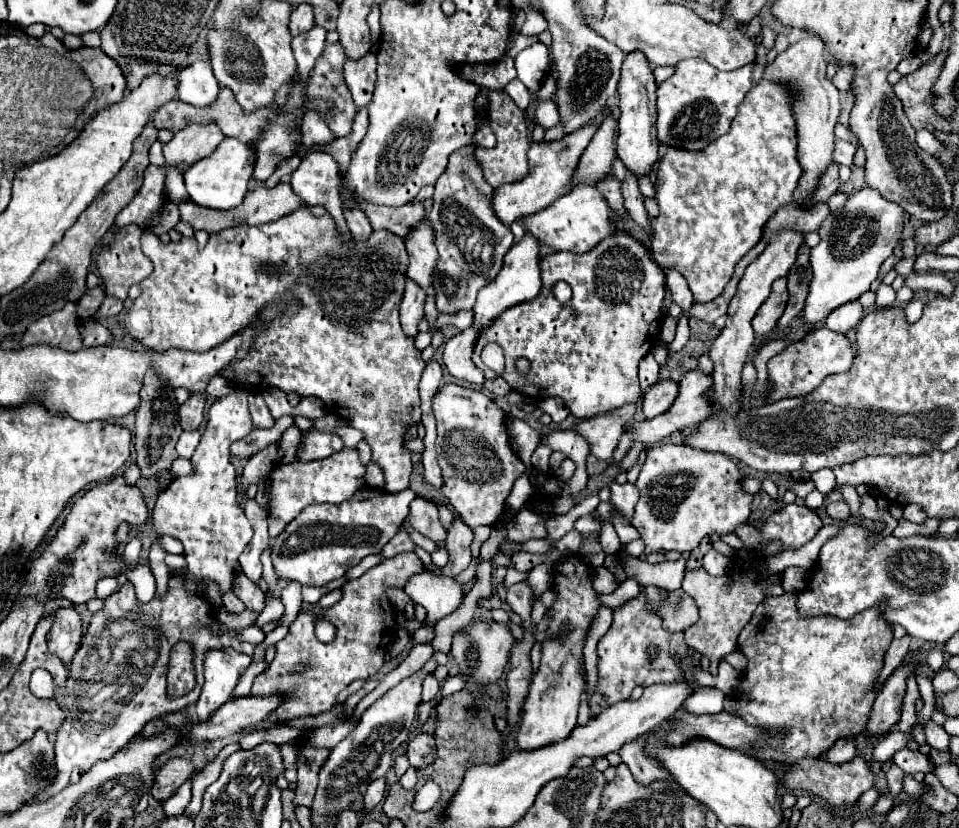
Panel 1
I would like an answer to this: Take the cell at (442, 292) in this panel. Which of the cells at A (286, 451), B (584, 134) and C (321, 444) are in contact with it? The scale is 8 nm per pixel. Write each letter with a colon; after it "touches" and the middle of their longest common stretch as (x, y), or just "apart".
A: apart
B: touches (494, 212)
C: apart

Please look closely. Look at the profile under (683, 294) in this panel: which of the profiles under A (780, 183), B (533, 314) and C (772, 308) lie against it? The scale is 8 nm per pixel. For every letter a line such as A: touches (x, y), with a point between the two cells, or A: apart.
A: touches (684, 279)
B: touches (664, 275)
C: apart

